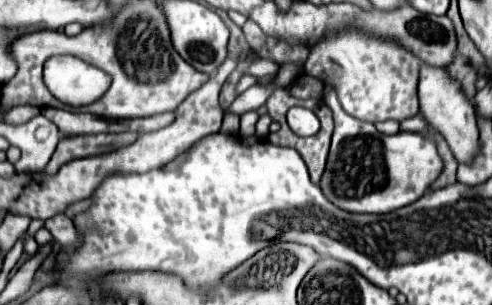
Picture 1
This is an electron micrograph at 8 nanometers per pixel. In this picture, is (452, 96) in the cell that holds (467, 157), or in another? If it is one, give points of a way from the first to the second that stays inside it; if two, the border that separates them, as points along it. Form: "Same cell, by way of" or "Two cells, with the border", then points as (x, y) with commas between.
Same cell, by way of (455, 146)

